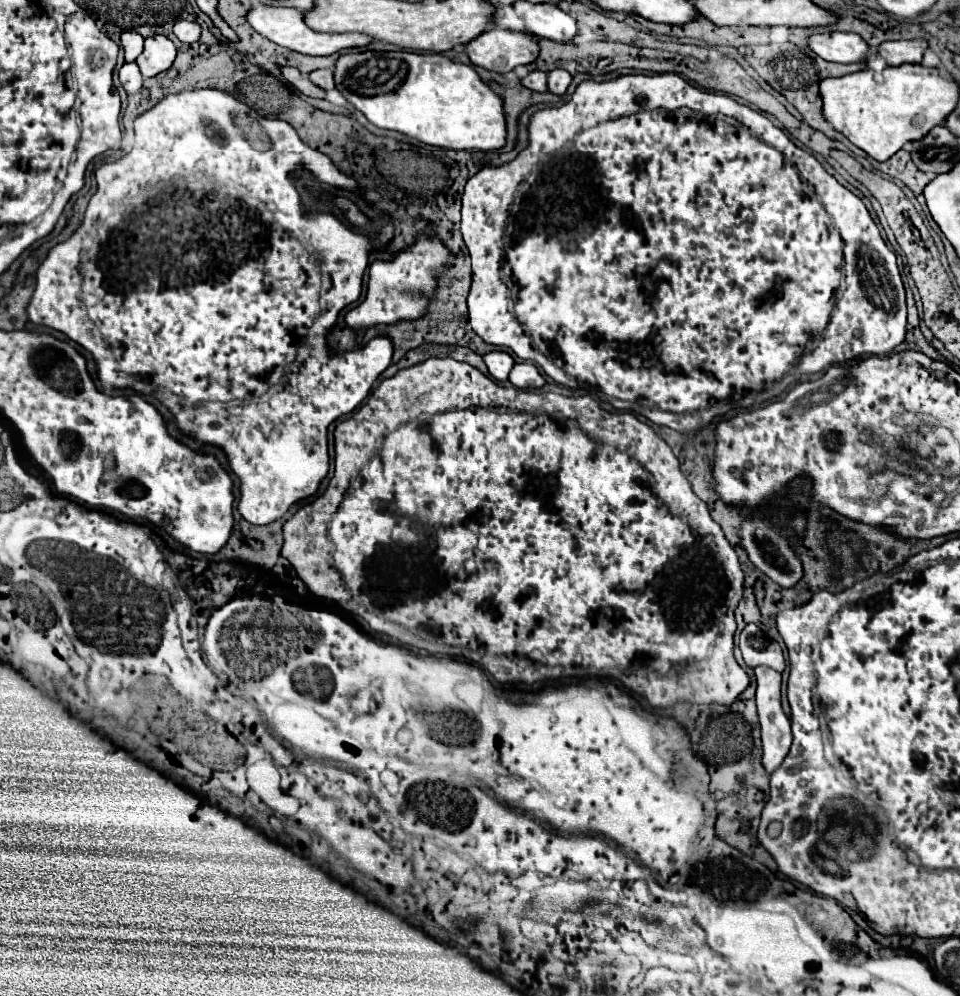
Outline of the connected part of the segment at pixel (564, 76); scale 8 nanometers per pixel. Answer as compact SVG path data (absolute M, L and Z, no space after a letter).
M554 68L548 72L548 90L562 96L566 92L566 88L570 86L570 72L568 70L562 70L562 68Z

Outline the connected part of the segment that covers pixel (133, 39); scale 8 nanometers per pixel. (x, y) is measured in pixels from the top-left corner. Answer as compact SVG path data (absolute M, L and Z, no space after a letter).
M122 32L120 40L122 40L124 54L126 54L126 62L134 62L144 50L144 38L136 32Z

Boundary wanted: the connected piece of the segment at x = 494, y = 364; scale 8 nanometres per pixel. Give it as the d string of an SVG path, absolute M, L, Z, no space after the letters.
M494 350L494 352L484 354L484 362L488 362L486 364L488 372L498 382L506 382L510 370L514 368L514 358L508 352L502 352L502 350Z

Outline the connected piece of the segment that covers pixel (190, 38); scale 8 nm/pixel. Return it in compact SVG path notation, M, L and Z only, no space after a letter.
M178 20L174 24L174 34L180 42L196 42L200 38L200 26L196 22L188 22L188 20Z

